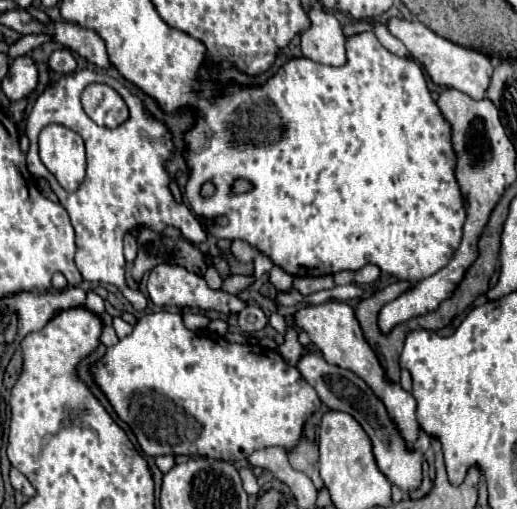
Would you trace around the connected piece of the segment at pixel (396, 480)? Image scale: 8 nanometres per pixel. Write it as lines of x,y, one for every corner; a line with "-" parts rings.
313,352
299,358
297,370
315,388
315,392
319,394
323,404
327,404
331,410
343,410
343,412
355,416
355,420
363,426
363,430
369,434
369,438
373,442
373,454
375,454
379,470
393,484
397,484
403,490
415,490
421,484
421,456
429,448
429,440
431,440
425,432
419,434
415,452
407,452
405,442
403,442
401,434
397,432
393,420
389,418
383,402
373,394
373,390
357,374
353,374
351,370
343,370
335,364
329,364
329,362
325,362
323,356
313,354

